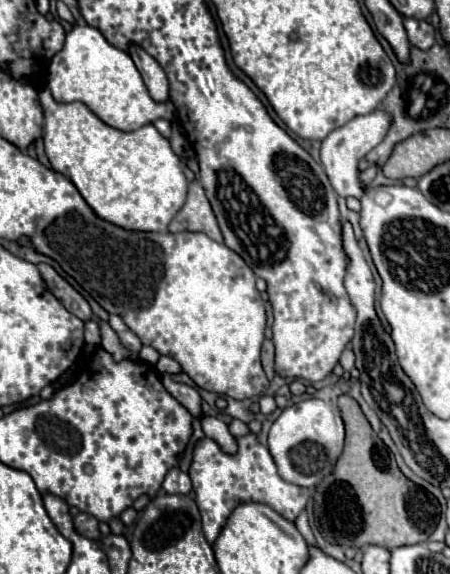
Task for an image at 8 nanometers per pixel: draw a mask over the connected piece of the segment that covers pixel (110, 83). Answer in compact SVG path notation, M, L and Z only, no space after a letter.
M77 24L67 34L63 48L49 62L47 84L57 102L83 102L105 124L123 132L141 128L157 118L175 118L175 106L171 100L155 102L149 96L129 54L111 46L97 28L87 24Z

